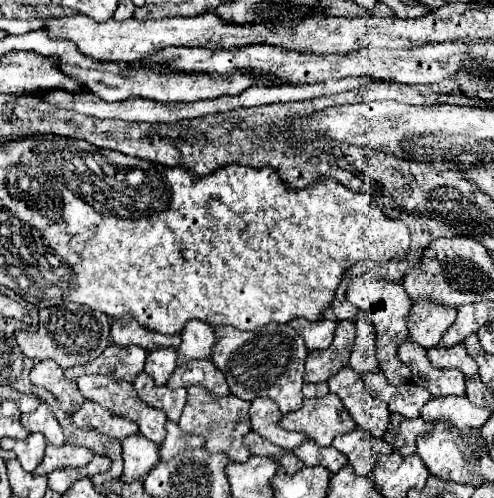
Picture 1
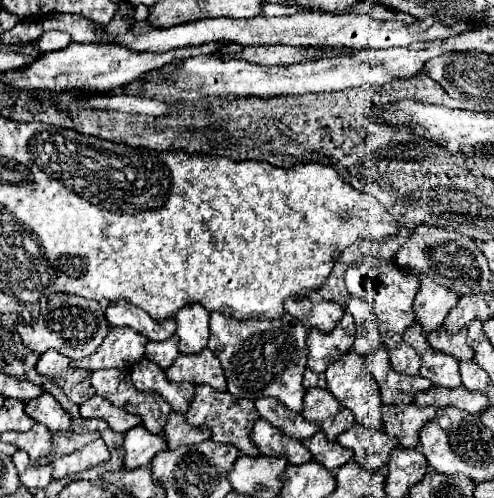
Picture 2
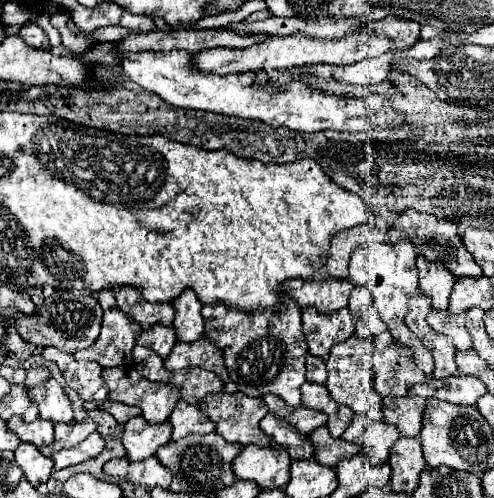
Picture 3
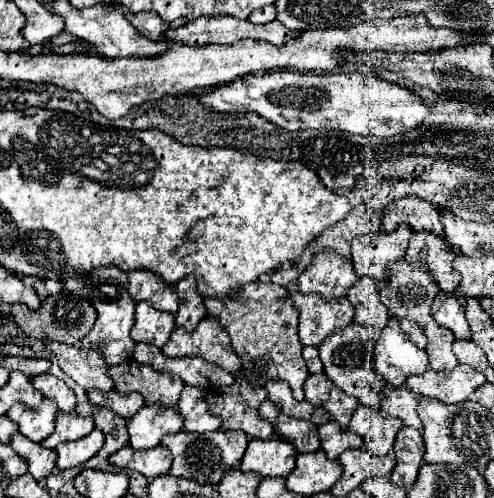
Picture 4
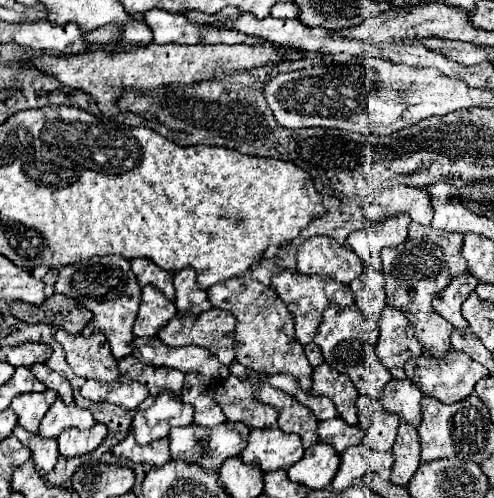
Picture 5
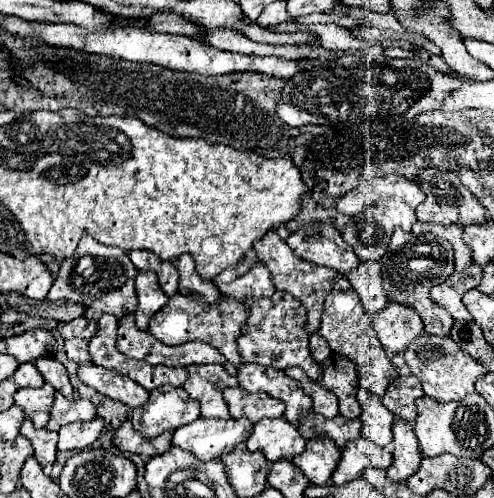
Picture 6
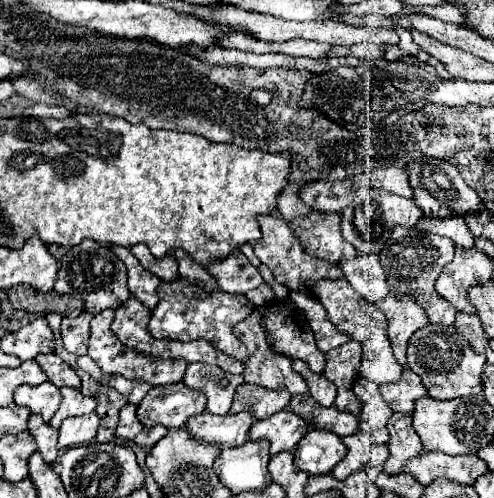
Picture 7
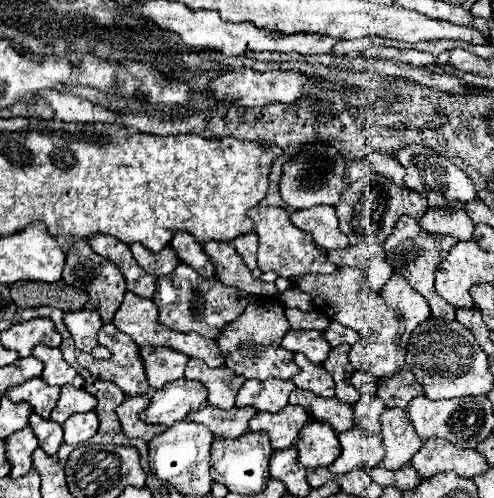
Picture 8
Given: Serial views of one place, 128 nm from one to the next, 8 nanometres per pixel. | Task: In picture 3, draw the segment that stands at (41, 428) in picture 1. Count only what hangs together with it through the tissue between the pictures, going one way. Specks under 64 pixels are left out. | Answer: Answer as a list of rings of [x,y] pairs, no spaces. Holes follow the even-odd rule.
[[[48,378],[44,386],[30,388],[28,394],[30,394],[30,400],[38,404],[40,418],[52,420],[52,422],[72,422],[74,420],[70,400],[54,378]]]

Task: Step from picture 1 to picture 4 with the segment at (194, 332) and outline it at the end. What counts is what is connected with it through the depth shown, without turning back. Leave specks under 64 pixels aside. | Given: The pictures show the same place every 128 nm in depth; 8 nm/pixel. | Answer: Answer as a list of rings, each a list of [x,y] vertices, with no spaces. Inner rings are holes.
[[[186,276],[184,280],[180,280],[180,284],[176,284],[174,290],[180,298],[180,308],[176,312],[176,324],[192,332],[198,326],[198,322],[206,316],[204,298],[198,294],[196,280],[192,276]]]

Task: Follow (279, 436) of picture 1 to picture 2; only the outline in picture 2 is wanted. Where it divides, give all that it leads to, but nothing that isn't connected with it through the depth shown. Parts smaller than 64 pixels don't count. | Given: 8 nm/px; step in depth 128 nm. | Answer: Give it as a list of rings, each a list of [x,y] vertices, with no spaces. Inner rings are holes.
[[[258,398],[256,408],[264,420],[268,420],[272,426],[280,428],[286,436],[296,440],[308,440],[320,430],[320,424],[304,420],[300,412],[292,412],[290,408],[284,408],[276,398]]]

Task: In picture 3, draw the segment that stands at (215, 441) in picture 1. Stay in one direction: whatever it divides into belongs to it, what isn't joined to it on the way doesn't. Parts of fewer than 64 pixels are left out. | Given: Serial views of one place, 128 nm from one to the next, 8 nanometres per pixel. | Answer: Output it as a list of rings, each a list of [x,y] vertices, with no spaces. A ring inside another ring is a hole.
[[[218,392],[218,394],[208,394],[202,402],[200,402],[200,410],[216,424],[218,434],[226,440],[226,442],[238,442],[242,446],[248,444],[258,444],[258,446],[270,446],[268,436],[260,430],[258,422],[262,420],[264,414],[268,414],[268,408],[264,404],[264,400],[252,398],[252,396],[244,396],[242,392],[236,394],[226,394],[226,392]]]

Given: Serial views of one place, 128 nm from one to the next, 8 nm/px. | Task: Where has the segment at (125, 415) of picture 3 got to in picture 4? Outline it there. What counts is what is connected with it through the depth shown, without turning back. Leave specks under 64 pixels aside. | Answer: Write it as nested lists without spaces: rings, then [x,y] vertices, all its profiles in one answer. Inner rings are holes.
[[[116,390],[110,392],[88,392],[88,400],[92,404],[100,404],[100,406],[108,406],[110,410],[114,410],[116,414],[124,416],[124,418],[132,418],[142,406],[144,406],[144,398],[138,394],[120,394]]]

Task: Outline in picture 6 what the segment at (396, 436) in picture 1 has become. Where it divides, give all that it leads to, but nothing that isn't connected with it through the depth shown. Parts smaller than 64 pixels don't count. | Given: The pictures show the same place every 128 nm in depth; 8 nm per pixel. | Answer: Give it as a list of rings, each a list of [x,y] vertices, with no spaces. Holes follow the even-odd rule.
[[[398,376],[398,380],[392,380],[392,384],[386,388],[382,396],[382,404],[396,416],[408,422],[414,422],[416,418],[416,406],[414,400],[424,396],[422,384],[416,376]]]

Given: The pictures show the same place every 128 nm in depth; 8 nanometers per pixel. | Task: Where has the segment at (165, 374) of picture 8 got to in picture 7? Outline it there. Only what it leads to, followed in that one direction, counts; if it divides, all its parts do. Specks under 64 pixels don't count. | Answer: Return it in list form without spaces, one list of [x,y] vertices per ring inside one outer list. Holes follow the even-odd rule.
[[[104,310],[98,316],[94,316],[92,320],[92,336],[90,336],[90,344],[88,344],[88,356],[108,374],[122,374],[126,378],[140,378],[150,382],[152,386],[164,386],[164,384],[172,384],[172,382],[180,382],[184,378],[186,372],[186,362],[184,360],[176,360],[176,358],[154,358],[148,360],[144,354],[134,352],[132,348],[124,348],[124,344],[120,344],[120,340],[112,334],[110,324],[114,320],[114,310]]]

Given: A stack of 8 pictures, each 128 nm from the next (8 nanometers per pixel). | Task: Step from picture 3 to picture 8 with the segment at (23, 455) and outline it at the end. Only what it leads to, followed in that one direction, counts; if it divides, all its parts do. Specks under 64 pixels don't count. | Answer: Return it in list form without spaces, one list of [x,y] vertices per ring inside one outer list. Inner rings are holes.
[[[30,414],[30,422],[28,426],[34,430],[34,434],[38,436],[40,440],[40,448],[48,454],[48,456],[54,456],[60,448],[60,442],[62,442],[62,426],[52,422],[52,420],[44,420],[42,416],[38,414]]]

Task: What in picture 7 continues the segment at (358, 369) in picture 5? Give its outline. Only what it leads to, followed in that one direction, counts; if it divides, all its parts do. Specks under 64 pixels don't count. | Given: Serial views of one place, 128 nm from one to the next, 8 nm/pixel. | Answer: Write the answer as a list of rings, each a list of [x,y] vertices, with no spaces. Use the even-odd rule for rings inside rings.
[[[344,278],[318,280],[318,284],[314,286],[312,292],[326,308],[332,324],[338,330],[352,334],[354,340],[358,340],[362,344],[362,363],[359,368],[359,376],[364,376],[366,380],[372,380],[376,384],[390,384],[390,382],[400,380],[402,366],[396,362],[392,348],[388,344],[388,334],[386,334],[388,320],[386,320],[384,312],[380,312],[374,304],[368,304],[368,300],[364,300]]]

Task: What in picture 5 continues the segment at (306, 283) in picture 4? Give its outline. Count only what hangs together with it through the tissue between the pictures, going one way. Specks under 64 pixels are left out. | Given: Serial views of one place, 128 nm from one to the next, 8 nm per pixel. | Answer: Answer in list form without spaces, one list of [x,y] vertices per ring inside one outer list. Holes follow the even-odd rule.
[[[312,236],[300,244],[296,266],[302,274],[326,274],[342,284],[350,284],[362,274],[362,260],[356,252],[330,236]]]

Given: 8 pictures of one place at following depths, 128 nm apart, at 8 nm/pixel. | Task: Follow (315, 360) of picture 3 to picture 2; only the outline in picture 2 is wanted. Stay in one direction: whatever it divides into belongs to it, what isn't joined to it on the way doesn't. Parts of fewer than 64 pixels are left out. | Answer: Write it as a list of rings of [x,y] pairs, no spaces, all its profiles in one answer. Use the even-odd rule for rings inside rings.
[[[306,368],[306,372],[304,372],[304,388],[308,390],[308,388],[326,388],[326,378],[324,378],[324,374],[320,372],[312,372],[310,368]]]

